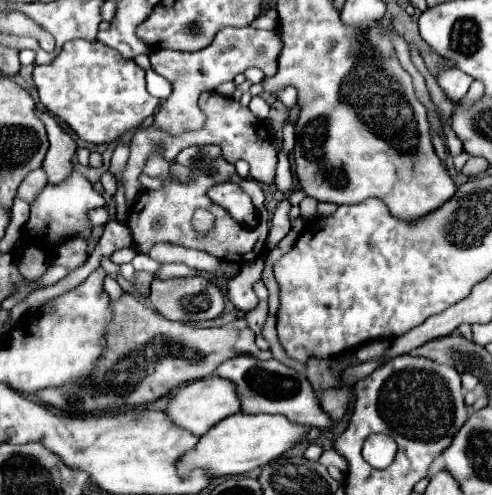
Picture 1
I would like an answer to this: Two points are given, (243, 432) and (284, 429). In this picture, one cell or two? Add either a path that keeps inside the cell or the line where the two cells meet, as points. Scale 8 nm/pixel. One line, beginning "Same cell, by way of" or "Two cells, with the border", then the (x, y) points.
Same cell, by way of (264, 436)

